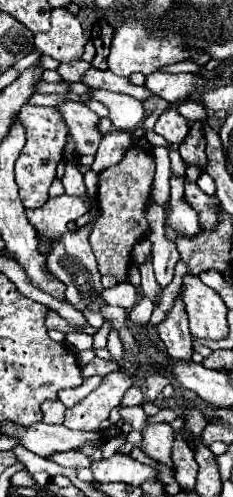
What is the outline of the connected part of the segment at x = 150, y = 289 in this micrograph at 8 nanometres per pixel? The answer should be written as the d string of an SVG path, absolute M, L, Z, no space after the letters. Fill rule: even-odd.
M146 261L140 265L140 273L142 273L142 285L140 285L140 291L144 297L148 297L150 301L158 301L160 295L162 295L162 289L154 277L154 271L152 271L152 261Z

